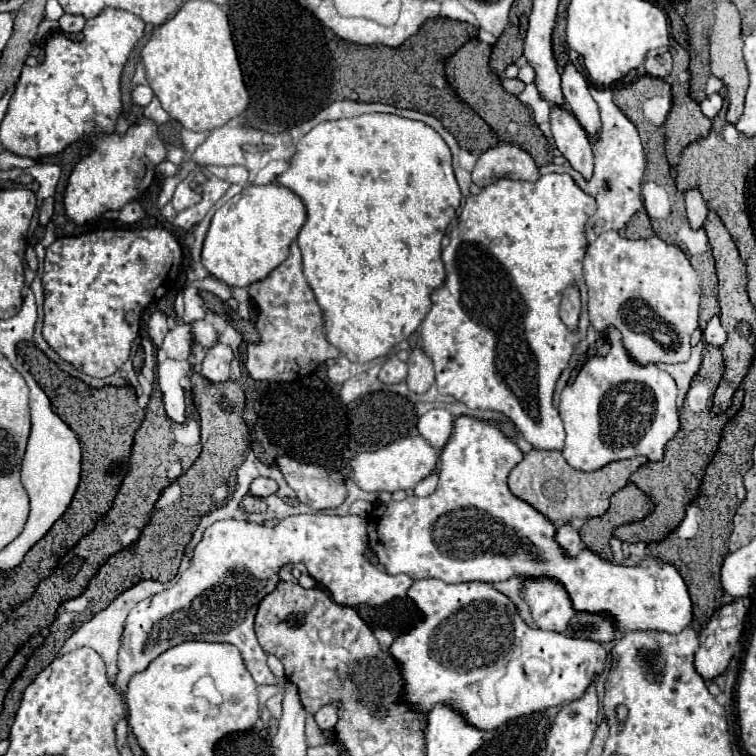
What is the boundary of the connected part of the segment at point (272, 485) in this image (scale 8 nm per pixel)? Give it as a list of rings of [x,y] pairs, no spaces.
[[[257,478],[257,480],[253,480],[253,484],[249,488],[249,494],[261,496],[261,498],[267,498],[275,492],[277,492],[277,482],[271,478]]]

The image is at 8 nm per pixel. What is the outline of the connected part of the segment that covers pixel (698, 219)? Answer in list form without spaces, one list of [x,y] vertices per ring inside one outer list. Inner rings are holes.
[[[689,190],[689,192],[685,192],[685,204],[687,204],[687,218],[689,218],[689,222],[691,222],[691,228],[693,228],[693,230],[703,228],[709,210],[707,210],[707,206],[705,206],[699,190]]]

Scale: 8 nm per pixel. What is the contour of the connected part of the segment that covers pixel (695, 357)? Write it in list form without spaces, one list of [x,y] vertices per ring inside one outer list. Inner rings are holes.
[[[699,342],[699,344],[693,348],[691,358],[689,358],[687,362],[678,364],[658,364],[661,370],[665,370],[665,372],[669,372],[669,374],[673,376],[673,380],[675,380],[675,384],[677,384],[677,407],[679,409],[683,406],[693,376],[695,376],[697,370],[699,370],[699,364],[701,364],[701,350],[703,350],[703,342]]]

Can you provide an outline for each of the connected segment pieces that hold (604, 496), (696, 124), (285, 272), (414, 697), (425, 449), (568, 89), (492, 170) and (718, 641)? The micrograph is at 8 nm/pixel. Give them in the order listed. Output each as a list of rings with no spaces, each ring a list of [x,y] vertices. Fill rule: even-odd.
[[[531,450],[525,458],[511,470],[509,488],[511,492],[529,502],[541,514],[545,514],[553,524],[567,522],[569,518],[595,518],[603,516],[609,508],[609,498],[627,486],[629,476],[645,464],[645,456],[637,456],[631,460],[617,460],[607,464],[595,472],[577,472],[571,468],[561,452],[541,452]]]
[[[671,40],[671,56],[673,56],[673,72],[665,78],[665,82],[669,82],[673,88],[673,108],[667,114],[667,122],[665,122],[665,138],[667,138],[665,144],[667,144],[667,160],[675,174],[683,148],[699,140],[701,136],[707,136],[711,132],[711,120],[703,116],[703,112],[699,110],[699,104],[689,98],[689,54],[687,50],[681,48],[675,40]]]
[[[295,242],[291,244],[289,258],[281,266],[277,266],[265,280],[251,284],[247,290],[259,308],[257,332],[261,338],[259,344],[247,346],[245,368],[251,378],[265,382],[293,382],[299,376],[313,372],[329,358],[339,356],[339,350],[323,336],[321,308],[317,306],[313,290],[303,276],[301,252]]]
[[[423,578],[413,582],[407,596],[421,612],[421,620],[405,634],[397,636],[397,640],[389,646],[389,654],[401,670],[401,700],[411,704],[411,708],[419,714],[429,714],[435,704],[445,704],[459,712],[467,724],[477,730],[491,732],[513,718],[529,716],[581,698],[591,680],[603,670],[607,652],[601,644],[559,632],[529,628],[519,616],[515,604],[487,582],[447,584],[437,578]]]
[[[423,436],[401,438],[381,450],[361,452],[351,458],[351,478],[365,492],[395,492],[395,490],[413,490],[423,478],[431,476],[437,466],[437,450]]]
[[[567,64],[563,74],[563,96],[567,100],[569,110],[579,120],[583,130],[589,134],[591,142],[595,144],[601,134],[601,120],[599,120],[599,108],[593,96],[589,94],[589,82],[575,70],[573,64]]]
[[[500,142],[495,148],[483,152],[471,172],[471,178],[477,186],[485,188],[493,182],[493,176],[511,176],[527,182],[539,180],[539,170],[533,158],[515,144]]]
[[[733,600],[731,604],[717,610],[707,628],[701,632],[701,646],[695,652],[695,670],[703,680],[715,680],[721,676],[735,652],[735,644],[743,630],[745,602]]]

